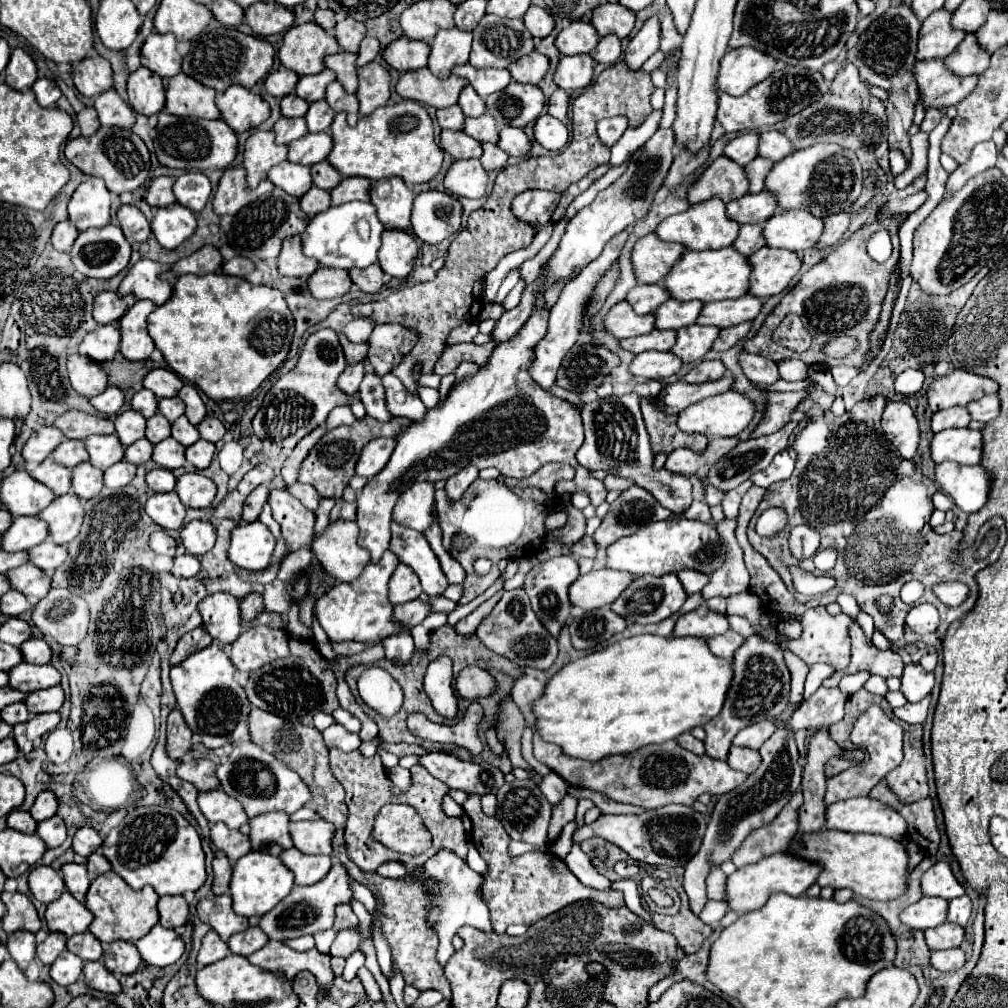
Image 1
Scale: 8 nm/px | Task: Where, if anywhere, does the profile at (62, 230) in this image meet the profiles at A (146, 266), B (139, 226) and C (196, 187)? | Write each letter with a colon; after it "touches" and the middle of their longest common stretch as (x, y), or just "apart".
A: apart
B: apart
C: apart

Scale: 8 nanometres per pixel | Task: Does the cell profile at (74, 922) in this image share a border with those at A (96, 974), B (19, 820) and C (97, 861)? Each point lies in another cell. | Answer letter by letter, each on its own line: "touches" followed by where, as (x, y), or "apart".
A: apart
B: apart
C: apart

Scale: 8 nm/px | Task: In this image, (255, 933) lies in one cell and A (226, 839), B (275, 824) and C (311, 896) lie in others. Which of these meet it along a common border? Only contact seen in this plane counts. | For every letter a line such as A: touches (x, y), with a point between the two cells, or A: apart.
A: apart
B: apart
C: touches (264, 932)

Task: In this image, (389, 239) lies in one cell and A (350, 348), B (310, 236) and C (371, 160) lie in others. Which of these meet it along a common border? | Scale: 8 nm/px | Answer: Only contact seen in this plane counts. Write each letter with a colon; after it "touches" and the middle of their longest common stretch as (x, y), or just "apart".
A: apart
B: touches (379, 246)
C: apart

